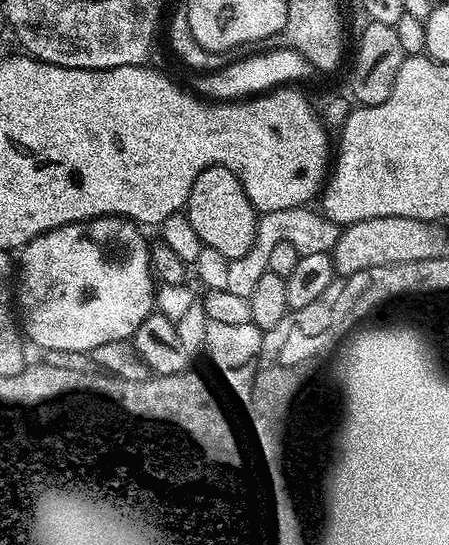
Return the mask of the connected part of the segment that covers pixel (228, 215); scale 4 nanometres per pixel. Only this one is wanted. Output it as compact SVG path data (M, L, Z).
M212 164L202 170L198 178L194 178L186 214L190 218L190 226L194 226L204 247L218 250L218 254L225 256L229 262L242 259L256 244L258 213L242 182L238 182L238 178L230 170L226 170L226 166Z

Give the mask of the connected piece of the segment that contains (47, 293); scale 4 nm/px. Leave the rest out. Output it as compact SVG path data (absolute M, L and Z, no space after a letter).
M96 216L92 220L83 220L77 224L58 226L38 238L34 238L29 244L24 245L18 256L18 316L22 321L22 332L29 341L33 340L40 350L72 350L89 353L94 346L103 343L127 341L135 337L138 326L147 316L154 312L154 273L152 270L152 253L149 241L144 241L136 221L125 220L123 216Z

